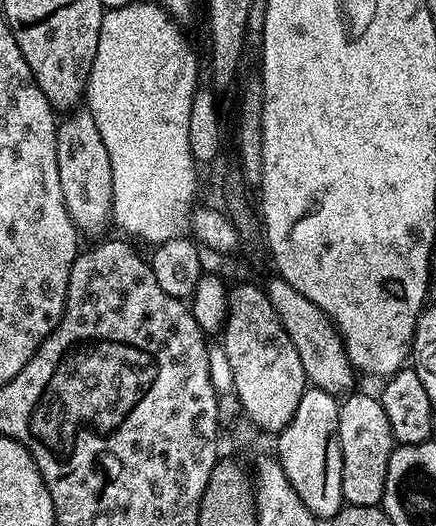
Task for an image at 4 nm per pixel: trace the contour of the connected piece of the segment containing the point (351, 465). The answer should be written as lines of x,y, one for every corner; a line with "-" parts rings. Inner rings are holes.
349,392
340,401
338,411
338,443
342,447
342,495
349,505
370,507
380,505
384,499
386,487
386,467
390,467
390,455
394,448
390,419
386,419
386,411
382,407
379,396
368,393

